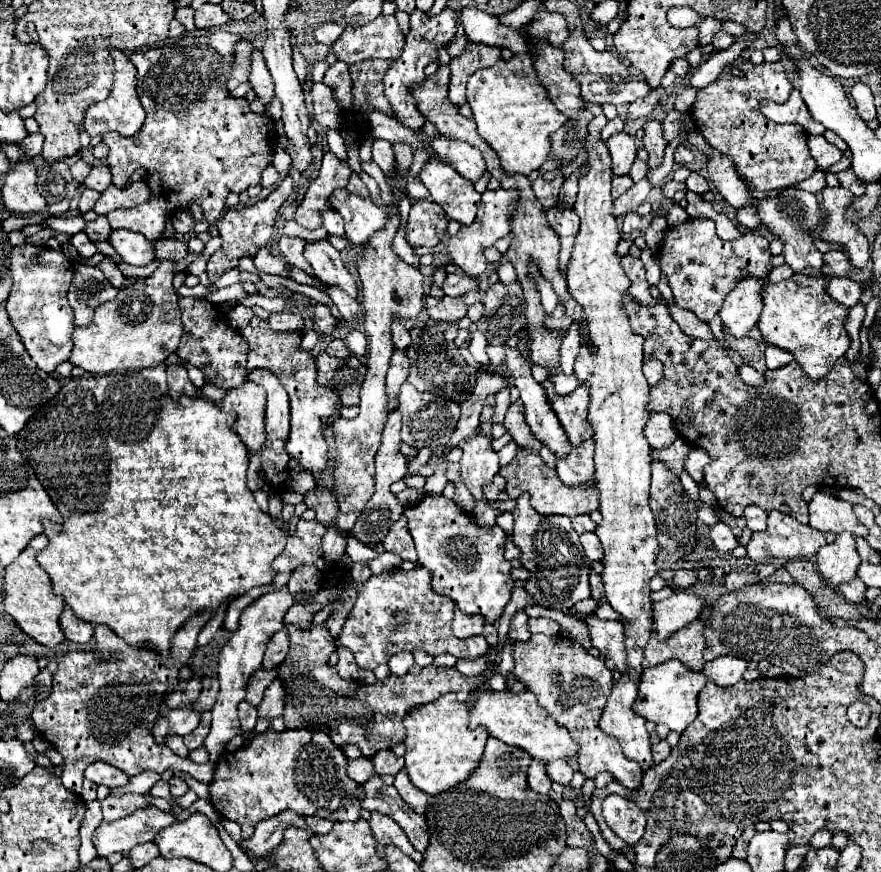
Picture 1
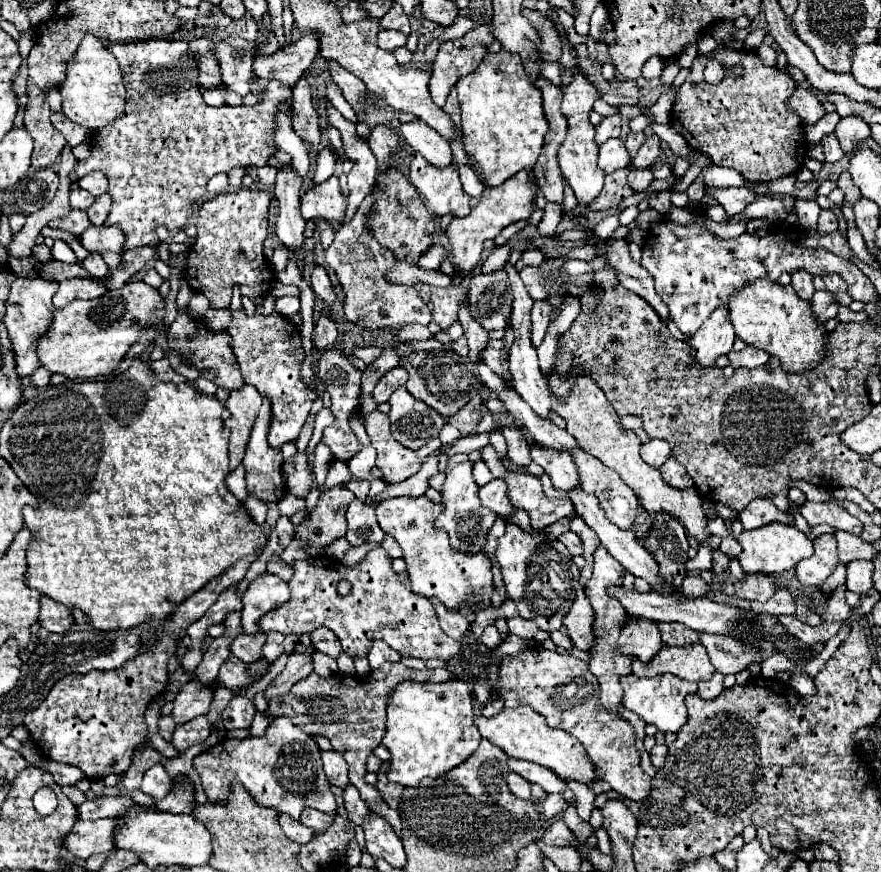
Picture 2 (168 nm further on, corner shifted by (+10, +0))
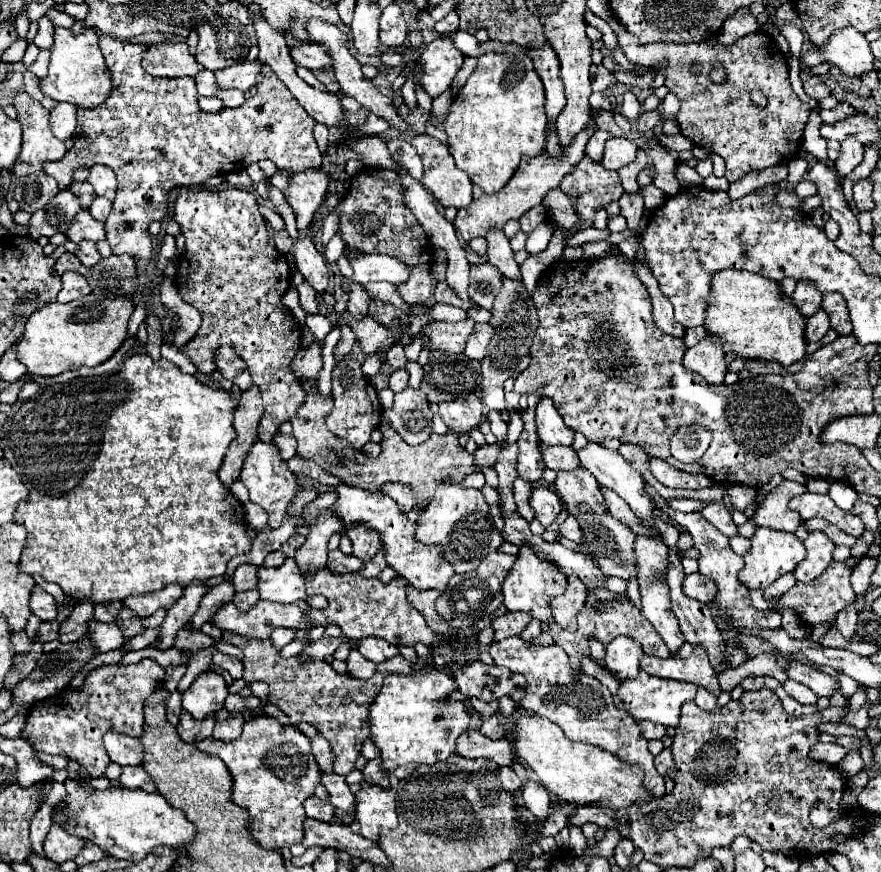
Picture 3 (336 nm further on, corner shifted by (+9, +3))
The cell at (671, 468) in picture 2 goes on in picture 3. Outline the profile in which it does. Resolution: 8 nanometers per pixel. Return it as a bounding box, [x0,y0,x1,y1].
[649,458,715,488]

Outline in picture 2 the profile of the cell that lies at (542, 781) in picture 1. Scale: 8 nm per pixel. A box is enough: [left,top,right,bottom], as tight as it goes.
[508,773,530,799]

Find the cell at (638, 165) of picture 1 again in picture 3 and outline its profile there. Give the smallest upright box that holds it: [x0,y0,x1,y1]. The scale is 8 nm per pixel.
[637,110,661,132]

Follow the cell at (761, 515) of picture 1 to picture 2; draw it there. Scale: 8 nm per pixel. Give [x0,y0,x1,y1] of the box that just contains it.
[738,499,794,529]

